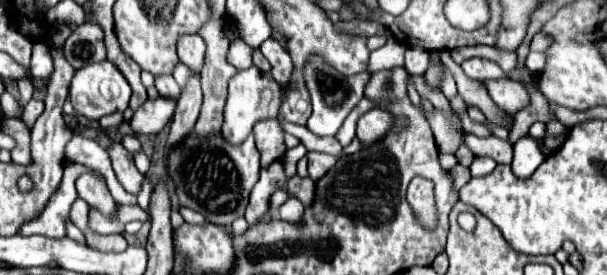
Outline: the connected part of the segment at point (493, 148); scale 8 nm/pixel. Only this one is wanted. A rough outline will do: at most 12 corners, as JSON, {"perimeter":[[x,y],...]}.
{"perimeter":[[465,134],[475,156],[511,164],[513,148],[495,136]]}

